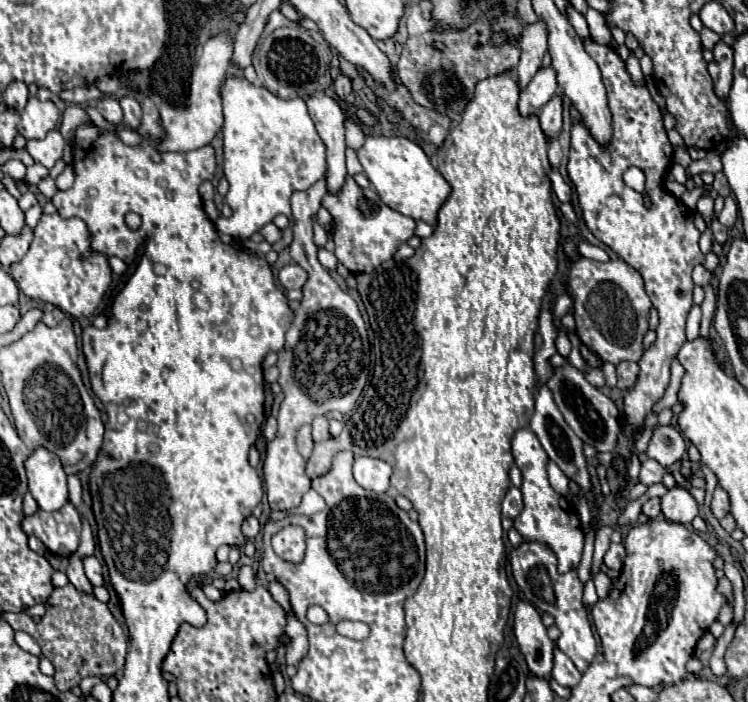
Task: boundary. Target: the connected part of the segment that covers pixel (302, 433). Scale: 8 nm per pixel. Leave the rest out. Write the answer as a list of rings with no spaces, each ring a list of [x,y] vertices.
[[[310,425],[300,427],[298,437],[296,437],[296,445],[298,445],[300,455],[302,455],[304,459],[310,459],[310,455],[312,455],[312,447],[314,447],[314,441],[312,441],[312,435],[310,435]]]

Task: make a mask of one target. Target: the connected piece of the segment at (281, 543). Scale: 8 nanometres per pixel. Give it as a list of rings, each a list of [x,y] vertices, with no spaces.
[[[286,525],[272,537],[272,549],[290,563],[302,563],[306,551],[306,533],[298,525]]]

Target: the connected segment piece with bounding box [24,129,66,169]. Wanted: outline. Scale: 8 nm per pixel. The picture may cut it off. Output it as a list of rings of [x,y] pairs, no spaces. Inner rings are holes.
[[[50,131],[44,139],[32,139],[26,143],[26,151],[32,155],[36,163],[42,163],[46,169],[52,169],[54,163],[62,157],[62,151],[66,147],[66,141],[62,139],[60,131]]]

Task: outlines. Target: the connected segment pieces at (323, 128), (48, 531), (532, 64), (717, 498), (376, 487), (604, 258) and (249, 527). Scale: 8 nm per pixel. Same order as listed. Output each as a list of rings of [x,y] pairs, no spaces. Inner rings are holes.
[[[316,93],[306,101],[310,117],[316,125],[316,131],[326,145],[326,163],[328,163],[328,179],[326,179],[326,193],[338,195],[344,179],[346,179],[346,161],[344,161],[344,113],[338,103],[324,95]]]
[[[72,503],[56,513],[38,509],[34,515],[24,517],[22,529],[28,535],[40,537],[42,543],[60,557],[70,557],[80,545],[80,515]]]
[[[538,21],[534,25],[528,25],[520,39],[520,63],[516,67],[516,83],[520,89],[524,89],[530,79],[536,75],[536,71],[542,65],[542,57],[546,53],[546,29],[544,23]]]
[[[716,487],[710,507],[712,507],[712,513],[714,513],[716,519],[722,519],[724,515],[728,515],[728,511],[730,511],[730,499],[728,499],[728,493],[722,487]]]
[[[356,457],[354,461],[354,479],[360,487],[368,491],[386,493],[390,487],[390,475],[392,475],[392,467],[382,459]]]
[[[584,241],[580,242],[580,254],[595,261],[607,262],[610,260],[608,254],[603,249]]]
[[[250,515],[250,517],[242,523],[242,533],[244,533],[248,539],[254,539],[254,537],[258,535],[258,531],[260,531],[260,523],[258,523],[258,519],[256,519],[254,515]]]

